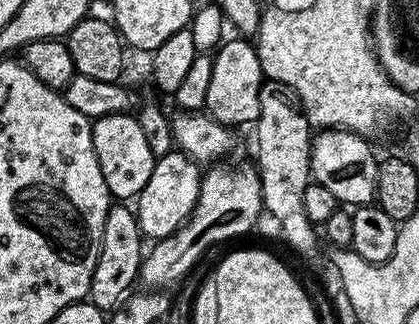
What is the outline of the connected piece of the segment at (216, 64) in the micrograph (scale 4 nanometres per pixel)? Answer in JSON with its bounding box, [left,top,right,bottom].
[204,39,266,127]

